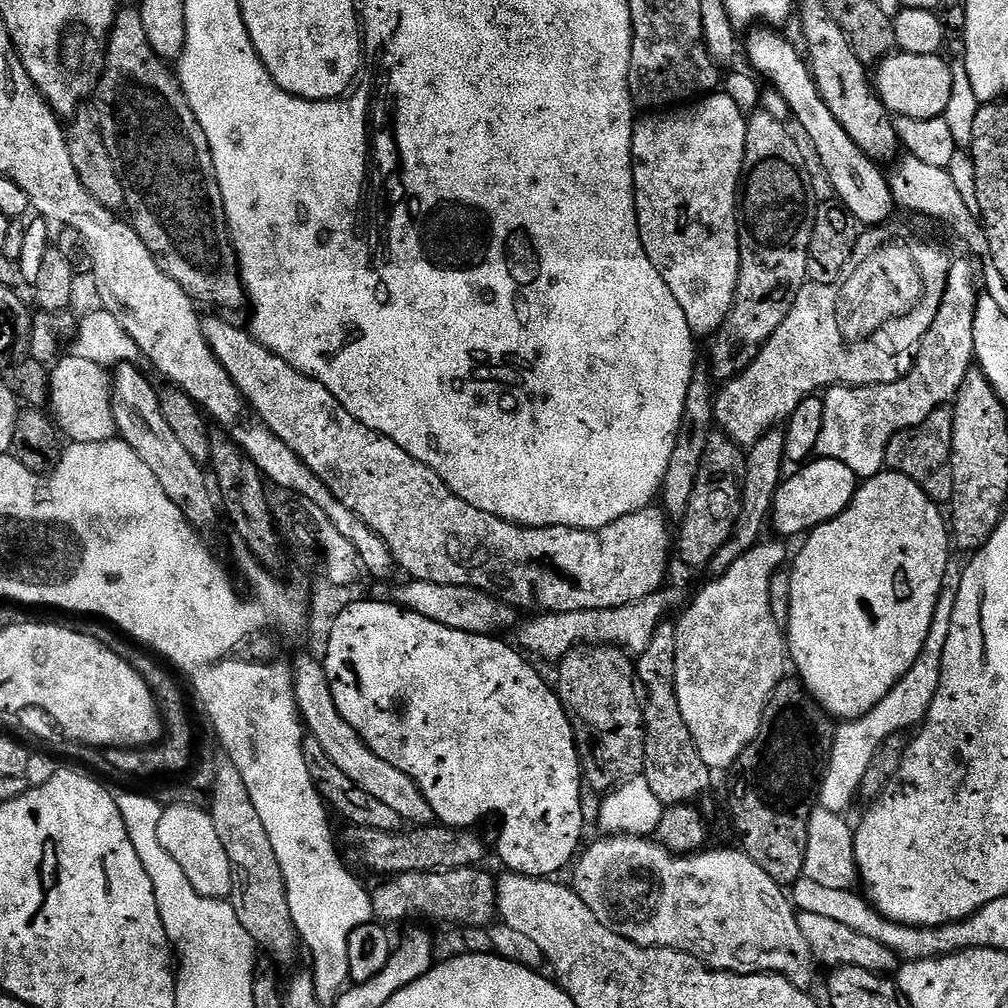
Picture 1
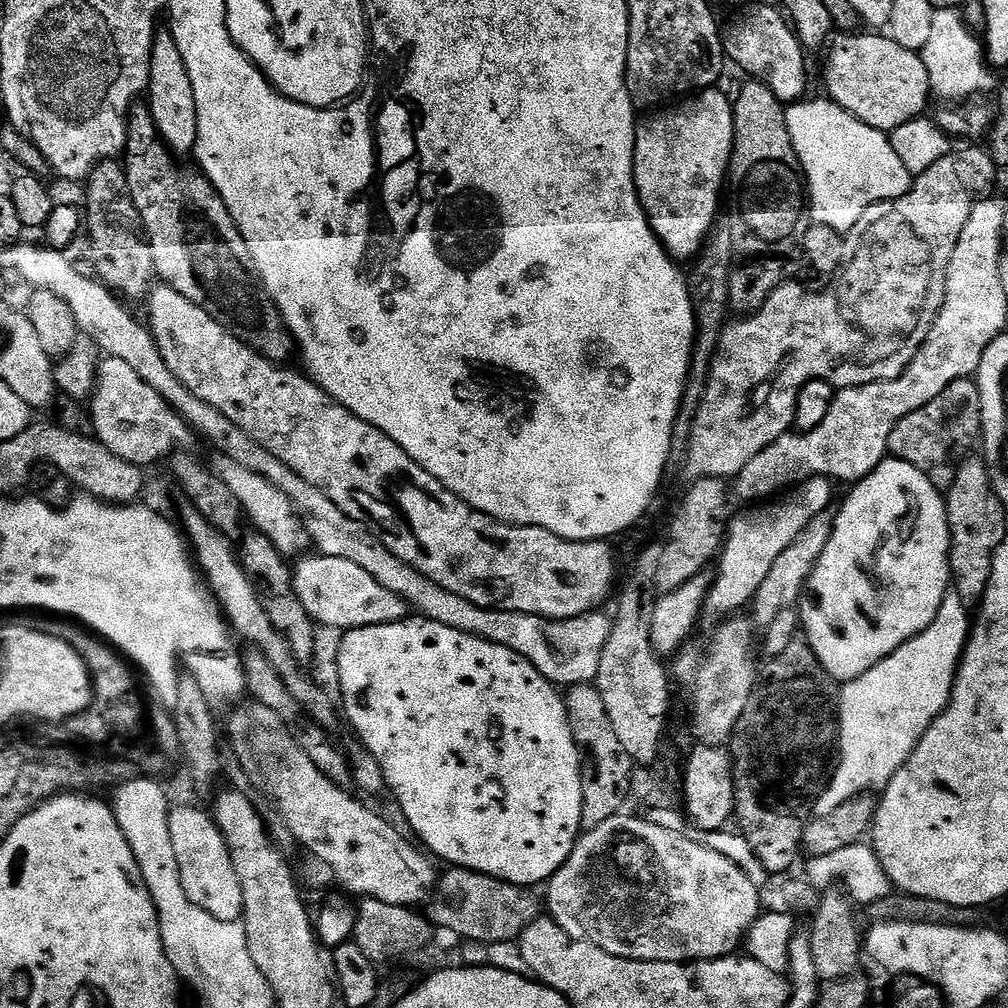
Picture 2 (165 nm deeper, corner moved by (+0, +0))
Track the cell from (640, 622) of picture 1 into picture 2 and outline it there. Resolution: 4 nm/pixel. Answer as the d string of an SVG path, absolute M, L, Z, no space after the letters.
M29 242L13 244L3 253L4 264L8 268L17 268L24 280L32 283L33 289L49 288L54 290L68 306L74 310L76 325L81 333L91 336L104 356L122 358L122 362L130 362L134 366L138 378L142 378L152 389L167 400L189 425L201 428L209 440L223 455L234 458L236 464L249 467L260 473L274 486L288 495L297 514L305 524L313 547L328 557L344 558L355 562L368 574L374 575L386 589L396 592L405 599L413 609L416 608L425 620L442 622L442 626L450 626L454 630L462 630L471 636L480 636L483 640L494 642L498 646L506 646L522 658L529 660L548 681L557 686L574 684L592 684L598 674L598 662L602 662L602 650L606 650L606 638L610 638L613 617L607 616L607 611L597 610L575 616L569 620L551 620L545 616L531 616L521 612L511 612L501 608L483 608L470 602L465 596L454 594L438 582L430 582L426 574L414 570L414 566L406 566L402 558L392 554L388 547L372 532L367 524L362 524L350 518L340 510L326 494L322 494L316 486L311 486L300 474L296 474L286 462L274 458L266 446L262 446L253 436L246 434L242 426L234 426L222 410L214 410L202 398L198 398L174 373L162 358L156 345L156 339L143 323L140 324L123 308L121 297L100 283L99 279L78 274L70 262L66 262L63 251L41 246L35 248Z

